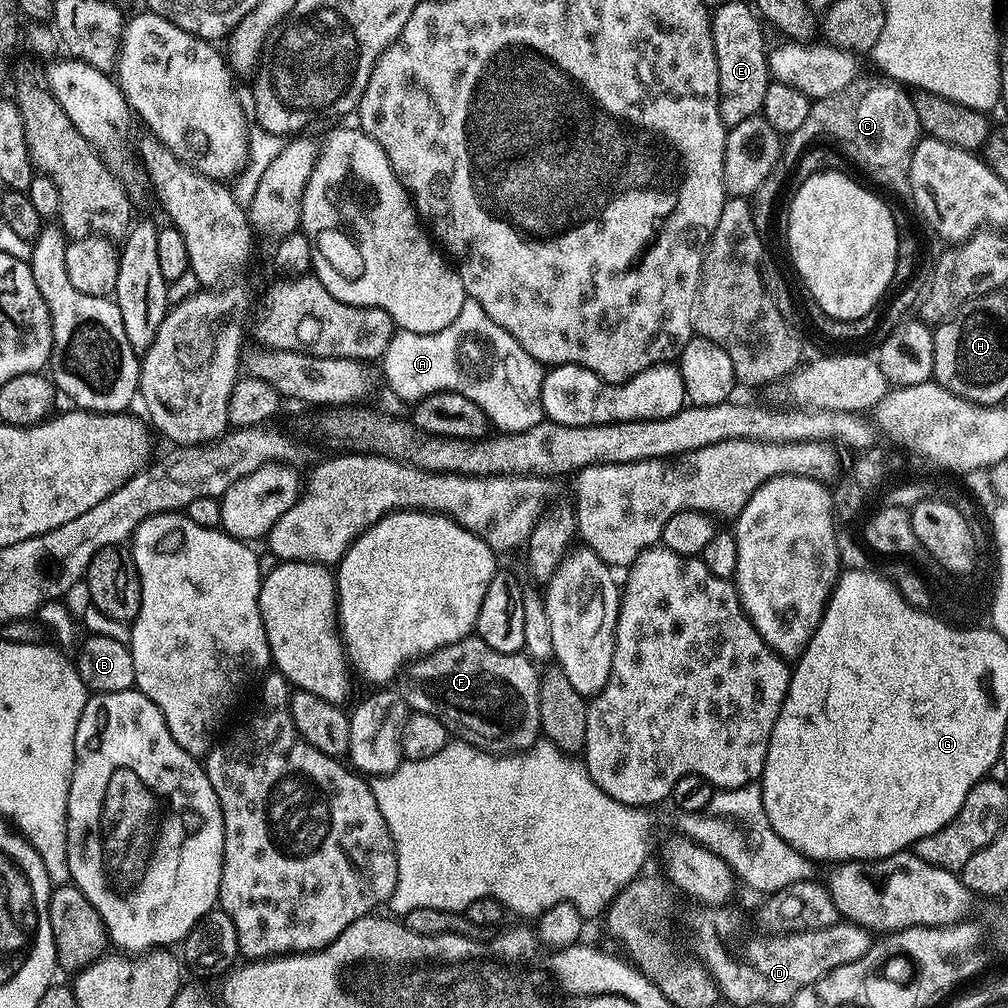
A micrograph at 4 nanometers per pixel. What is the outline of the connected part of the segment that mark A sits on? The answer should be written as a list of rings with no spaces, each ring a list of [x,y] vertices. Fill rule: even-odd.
[[[403,330],[393,331],[390,338],[390,346],[386,346],[382,357],[384,374],[392,383],[392,388],[400,400],[415,402],[435,392],[453,392],[463,394],[470,398],[470,402],[478,402],[482,410],[486,410],[488,421],[493,429],[501,433],[521,432],[530,430],[530,426],[538,426],[545,419],[544,407],[542,406],[542,382],[546,371],[545,365],[534,366],[530,362],[530,354],[522,354],[520,370],[526,368],[526,372],[514,374],[512,388],[508,388],[508,398],[494,398],[494,392],[486,392],[486,386],[470,386],[470,378],[476,380],[476,350],[462,350],[462,344],[458,342],[458,348],[454,346],[454,334],[450,330],[438,330],[434,334],[414,334]],[[458,378],[468,380],[466,384],[460,384]]]

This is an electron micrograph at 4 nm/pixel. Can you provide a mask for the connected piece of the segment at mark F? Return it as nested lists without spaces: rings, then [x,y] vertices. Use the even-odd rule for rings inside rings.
[[[473,634],[466,637],[464,640],[459,640],[453,644],[442,646],[438,650],[429,652],[409,663],[406,668],[406,673],[412,679],[412,685],[408,689],[403,689],[402,695],[404,703],[408,705],[412,712],[421,712],[422,714],[431,714],[438,717],[443,724],[447,724],[453,733],[456,732],[461,741],[465,744],[473,744],[476,748],[480,748],[483,752],[494,752],[497,754],[519,754],[525,749],[531,748],[537,740],[541,739],[542,731],[540,727],[539,716],[539,684],[541,673],[538,671],[537,665],[533,663],[527,655],[520,652],[511,652],[510,654],[502,654],[498,650],[494,650],[490,646],[486,646],[486,642],[482,642],[480,637]]]

